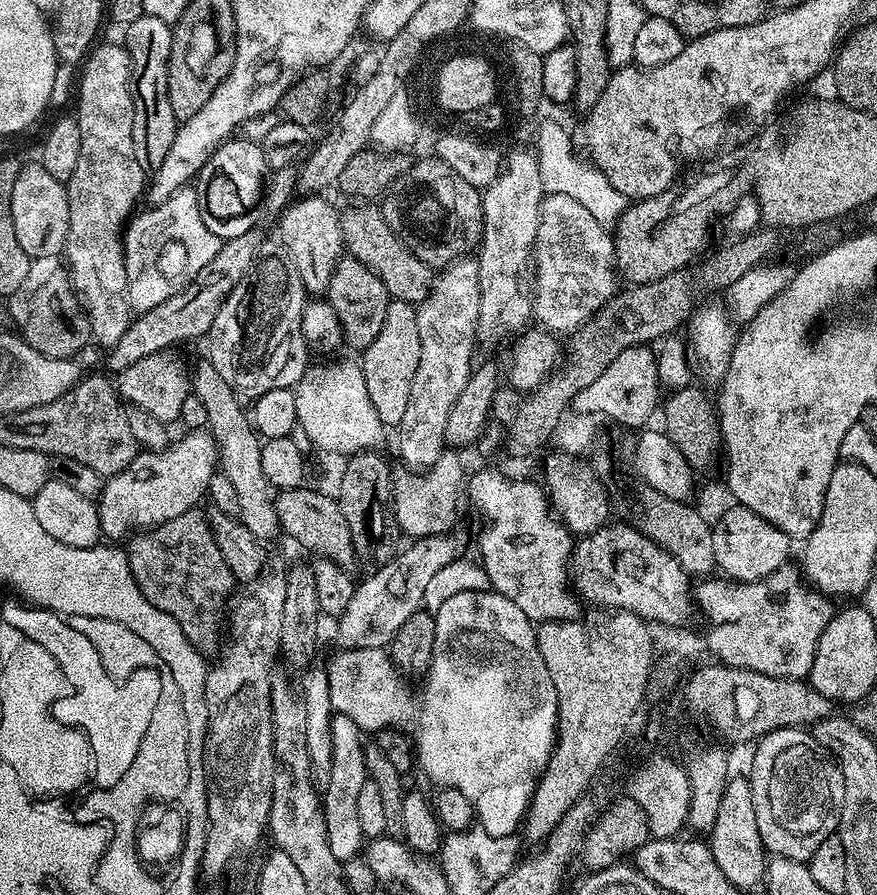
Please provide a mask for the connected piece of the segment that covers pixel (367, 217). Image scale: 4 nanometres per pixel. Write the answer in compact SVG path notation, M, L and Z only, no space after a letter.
M356 202L345 212L339 213L340 229L344 235L347 251L362 266L374 270L386 286L389 297L393 300L404 300L410 305L417 306L423 303L431 291L434 281L434 270L422 258L418 258L399 238L386 226L384 215L379 207L372 202Z

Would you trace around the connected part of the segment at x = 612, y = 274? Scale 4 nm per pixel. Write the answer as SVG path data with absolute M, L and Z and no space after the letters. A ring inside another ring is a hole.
M566 194L545 195L540 204L539 233L533 251L533 317L547 331L556 334L576 331L619 291L611 231Z

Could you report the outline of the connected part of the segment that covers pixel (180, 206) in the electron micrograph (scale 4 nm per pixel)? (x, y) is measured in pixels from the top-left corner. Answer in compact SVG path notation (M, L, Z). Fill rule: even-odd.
M195 187L179 188L169 200L147 210L140 216L140 225L129 227L122 236L129 275L129 302L137 313L144 313L184 290L215 256L206 222L202 222L198 210Z

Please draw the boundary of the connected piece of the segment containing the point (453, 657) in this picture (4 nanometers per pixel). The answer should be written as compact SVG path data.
M489 590L487 592L463 592L454 594L454 598L446 598L442 606L435 612L436 629L434 630L434 646L432 661L426 675L423 677L424 689L420 696L412 697L412 692L403 684L401 673L394 667L389 653L384 648L374 649L350 649L337 651L337 656L328 664L326 677L329 682L329 696L333 709L339 715L354 718L354 722L360 727L361 733L379 734L385 728L403 730L414 735L414 754L418 759L418 766L440 788L457 788L470 798L472 808L476 812L476 820L479 827L486 830L491 836L511 836L521 827L528 811L528 805L532 795L536 792L536 781L544 774L548 766L548 760L552 757L552 749L556 747L556 723L558 722L558 690L554 690L554 678L550 678L550 670L546 670L546 662L542 662L542 654L538 654L538 642L536 630L531 620L528 620L522 610L514 606L512 602L502 594Z

